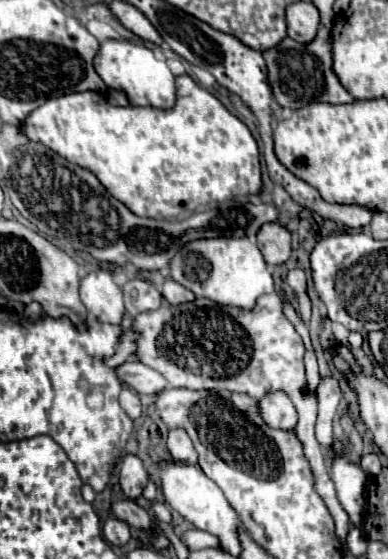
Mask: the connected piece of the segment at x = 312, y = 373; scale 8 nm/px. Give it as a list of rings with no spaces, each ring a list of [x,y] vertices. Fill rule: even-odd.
[[[307,349],[307,353],[305,353],[305,371],[307,371],[307,379],[309,379],[309,391],[315,391],[321,377],[319,377],[319,369],[317,369],[317,355],[313,349]]]

